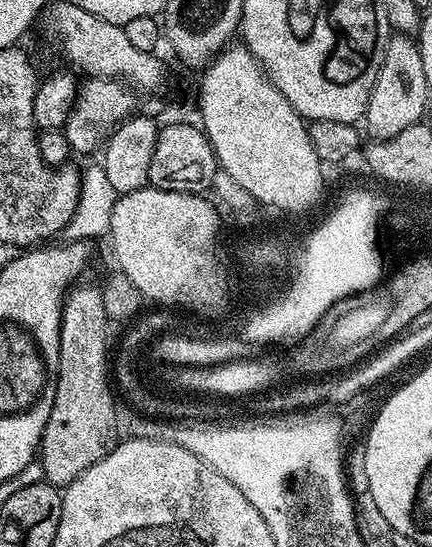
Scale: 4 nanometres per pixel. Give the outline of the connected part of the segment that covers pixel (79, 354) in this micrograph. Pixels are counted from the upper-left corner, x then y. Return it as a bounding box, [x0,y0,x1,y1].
[40,283,120,490]

